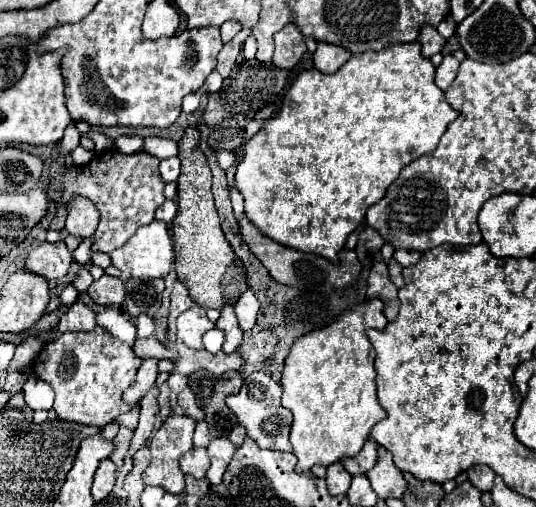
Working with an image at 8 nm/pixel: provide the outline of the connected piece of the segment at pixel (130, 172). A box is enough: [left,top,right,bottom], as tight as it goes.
[54,148,166,252]

